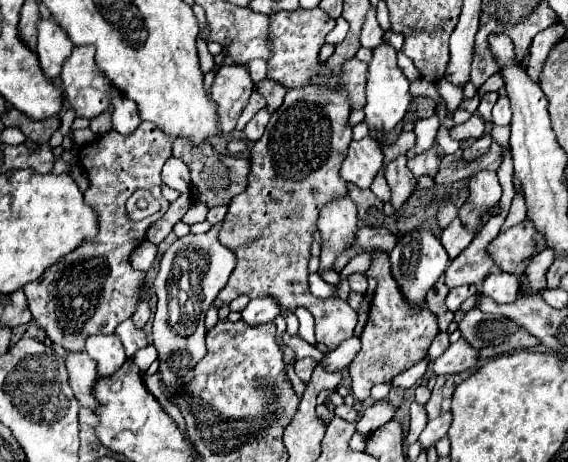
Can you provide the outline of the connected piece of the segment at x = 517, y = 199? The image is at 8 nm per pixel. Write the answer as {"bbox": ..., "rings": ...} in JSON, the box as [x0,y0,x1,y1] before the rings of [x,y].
{"bbox":[500,193,527,232],"rings":[[[516,193],[511,203],[509,213],[500,231],[504,232],[513,225],[520,223],[526,218],[526,215],[527,215],[527,207],[525,204],[524,196],[523,194]]]}

